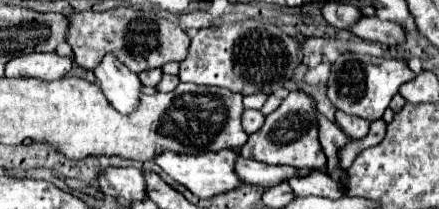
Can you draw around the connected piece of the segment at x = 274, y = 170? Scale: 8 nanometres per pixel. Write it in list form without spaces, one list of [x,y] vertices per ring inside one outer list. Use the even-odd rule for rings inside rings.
[[[239,155],[235,159],[235,173],[239,175],[239,181],[267,189],[267,187],[279,185],[283,179],[289,181],[293,175],[297,175],[297,169],[287,165],[267,165],[267,163],[251,161]]]

